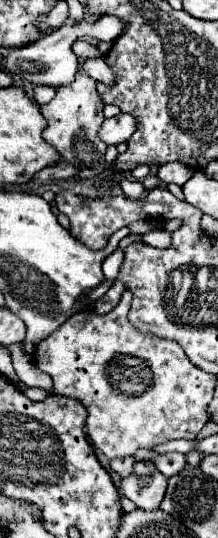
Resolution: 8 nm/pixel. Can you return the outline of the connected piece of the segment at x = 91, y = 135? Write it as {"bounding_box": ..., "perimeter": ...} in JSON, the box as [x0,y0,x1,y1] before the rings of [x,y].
{"bounding_box":[40,40,108,178],"perimeter":[[[76,40],[72,44],[72,52],[78,58],[78,70],[76,70],[74,82],[68,84],[68,86],[58,86],[56,96],[46,106],[40,106],[42,116],[48,122],[42,138],[60,152],[64,162],[70,162],[70,164],[78,166],[82,178],[94,178],[94,176],[100,176],[104,172],[104,152],[108,148],[98,138],[98,130],[104,122],[104,114],[102,114],[104,104],[102,104],[102,98],[96,90],[96,82],[88,74],[82,72],[82,64],[88,58],[98,58],[98,56],[104,56],[104,54],[94,44],[90,44],[86,40]]]}

